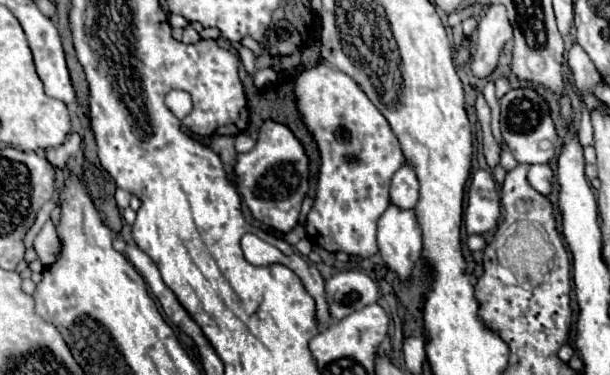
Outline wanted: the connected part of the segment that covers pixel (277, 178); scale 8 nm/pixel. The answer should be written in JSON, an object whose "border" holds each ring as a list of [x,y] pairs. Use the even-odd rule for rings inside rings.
{"border":[[[271,119],[265,121],[259,129],[255,149],[237,157],[235,175],[237,191],[243,195],[257,221],[281,233],[289,233],[297,225],[301,203],[309,191],[309,157],[287,125]]]}

